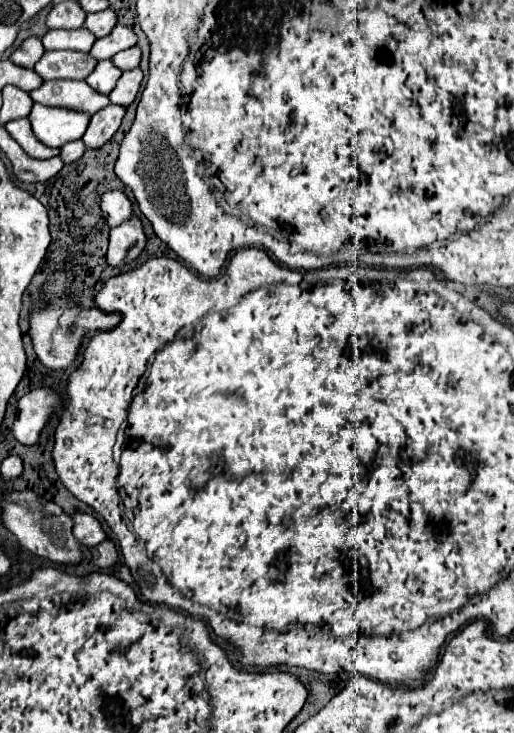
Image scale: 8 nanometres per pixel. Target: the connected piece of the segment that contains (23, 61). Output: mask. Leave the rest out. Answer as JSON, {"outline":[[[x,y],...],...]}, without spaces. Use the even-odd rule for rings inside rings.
{"outline":[[[28,38],[22,42],[20,48],[16,48],[10,56],[10,60],[14,64],[20,64],[22,68],[34,68],[34,64],[42,58],[44,54],[44,46],[42,46],[42,40],[40,38]]]}

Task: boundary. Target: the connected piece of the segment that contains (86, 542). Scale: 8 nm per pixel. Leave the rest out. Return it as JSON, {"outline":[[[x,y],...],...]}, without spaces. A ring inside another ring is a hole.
{"outline":[[[78,512],[72,518],[74,518],[74,534],[76,534],[76,538],[82,546],[92,548],[92,546],[98,546],[100,542],[106,540],[104,530],[102,530],[100,522],[94,516]]]}

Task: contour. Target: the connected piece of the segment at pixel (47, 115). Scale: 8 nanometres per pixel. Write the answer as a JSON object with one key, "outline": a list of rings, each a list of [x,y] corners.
{"outline":[[[34,104],[28,118],[36,138],[52,148],[62,148],[66,142],[80,140],[90,122],[90,116],[86,112],[50,108],[42,104]]]}

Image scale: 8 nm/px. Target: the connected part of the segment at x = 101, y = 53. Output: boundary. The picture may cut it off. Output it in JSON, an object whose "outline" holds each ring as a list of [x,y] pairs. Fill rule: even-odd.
{"outline":[[[116,24],[116,28],[112,30],[112,34],[104,36],[102,40],[96,40],[90,54],[96,58],[96,60],[106,60],[106,58],[112,58],[114,54],[134,46],[138,42],[138,36],[134,34],[132,28],[128,26],[122,26],[122,24]]]}

